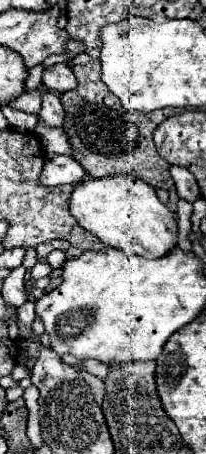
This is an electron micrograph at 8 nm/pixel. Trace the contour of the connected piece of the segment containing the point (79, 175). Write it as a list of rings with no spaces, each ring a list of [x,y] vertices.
[[[47,154],[45,168],[41,172],[41,184],[59,186],[59,184],[79,184],[79,180],[87,180],[89,174],[73,156],[57,156]]]

